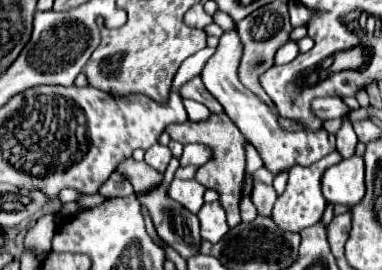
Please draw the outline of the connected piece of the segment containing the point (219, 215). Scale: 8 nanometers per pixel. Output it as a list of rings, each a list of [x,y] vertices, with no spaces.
[[[218,201],[206,203],[198,211],[198,219],[200,219],[202,239],[206,239],[210,243],[218,243],[230,229],[228,223],[226,223],[226,213],[224,213],[224,209],[222,209],[222,205]]]

